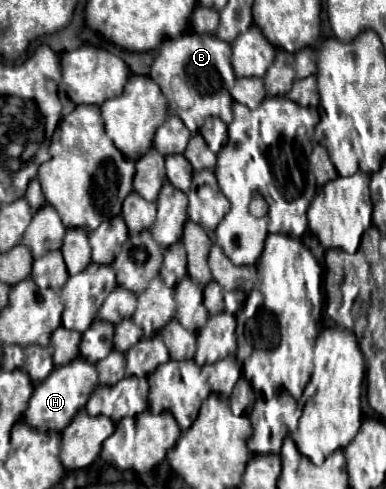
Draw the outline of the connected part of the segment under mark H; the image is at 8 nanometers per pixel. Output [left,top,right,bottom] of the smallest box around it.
[24,357,98,431]

